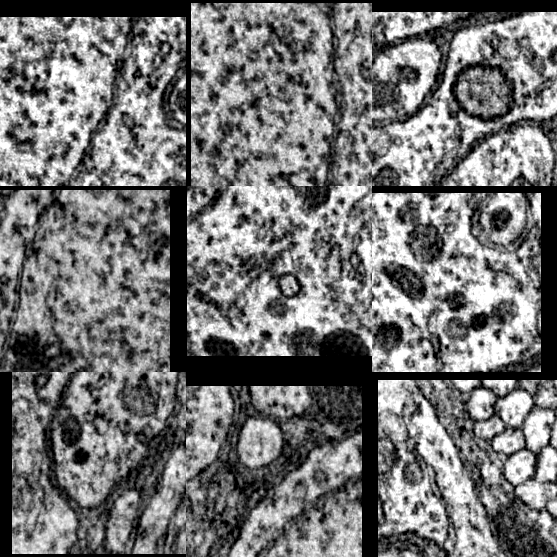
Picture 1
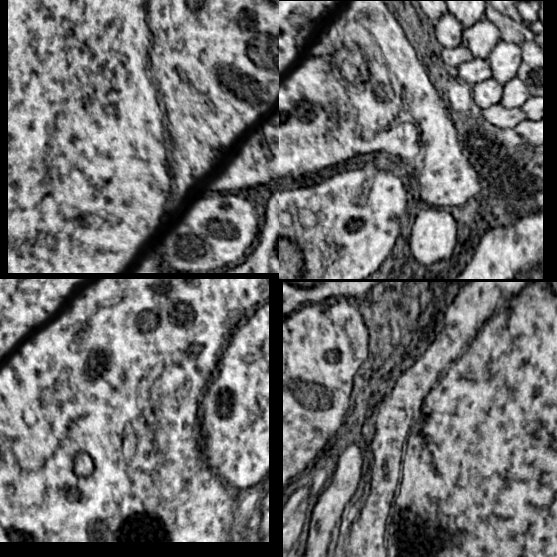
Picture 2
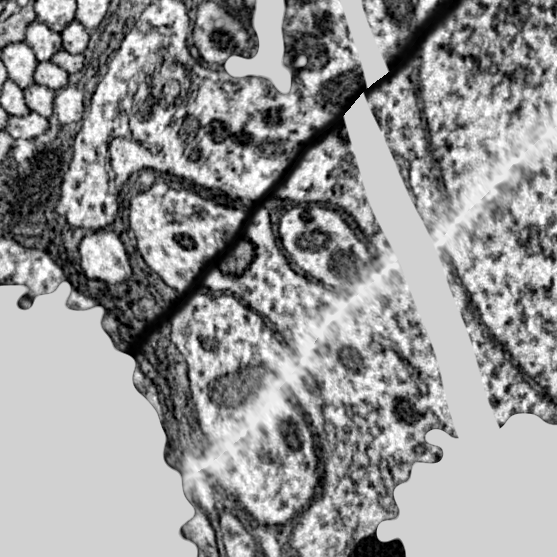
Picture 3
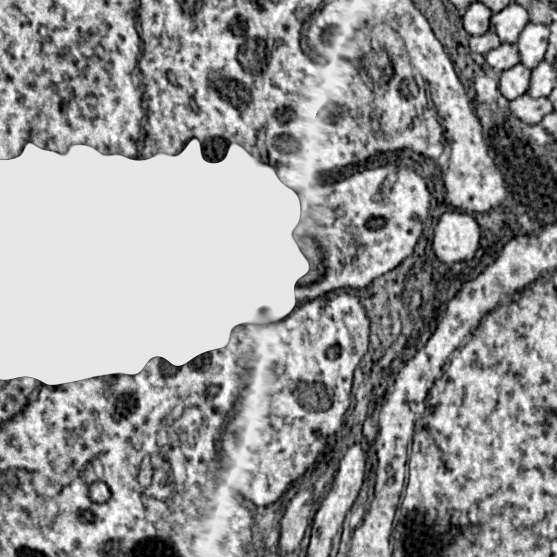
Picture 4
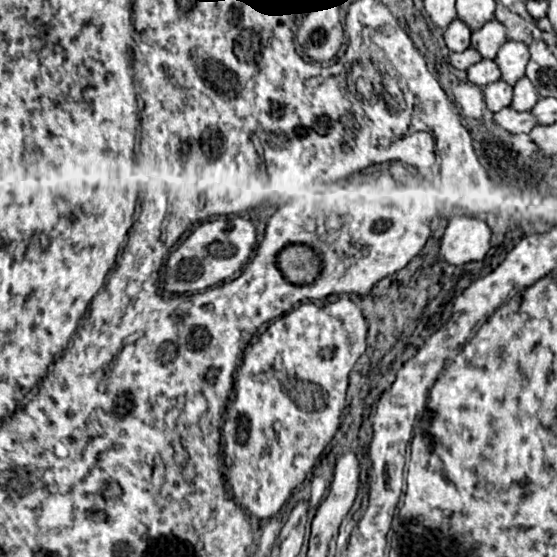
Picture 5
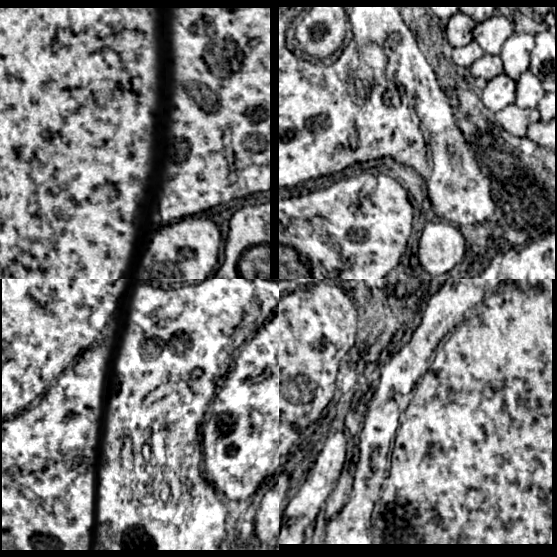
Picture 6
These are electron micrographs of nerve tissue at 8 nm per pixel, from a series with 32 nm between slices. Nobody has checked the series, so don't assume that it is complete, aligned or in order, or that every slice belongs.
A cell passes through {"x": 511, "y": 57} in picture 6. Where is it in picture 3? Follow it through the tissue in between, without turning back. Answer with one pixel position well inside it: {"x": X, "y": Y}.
{"x": 19, "y": 59}

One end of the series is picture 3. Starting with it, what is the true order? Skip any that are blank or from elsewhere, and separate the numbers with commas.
3, 5, 2, 4, 1, 6

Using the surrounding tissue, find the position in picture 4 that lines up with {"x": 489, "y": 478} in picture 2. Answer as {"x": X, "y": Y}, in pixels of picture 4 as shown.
{"x": 502, "y": 469}

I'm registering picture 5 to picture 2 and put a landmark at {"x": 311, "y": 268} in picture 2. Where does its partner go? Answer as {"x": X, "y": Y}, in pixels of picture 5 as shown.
{"x": 332, "y": 269}

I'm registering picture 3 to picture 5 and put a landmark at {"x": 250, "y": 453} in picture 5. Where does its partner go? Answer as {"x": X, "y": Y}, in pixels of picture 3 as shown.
{"x": 284, "y": 458}

